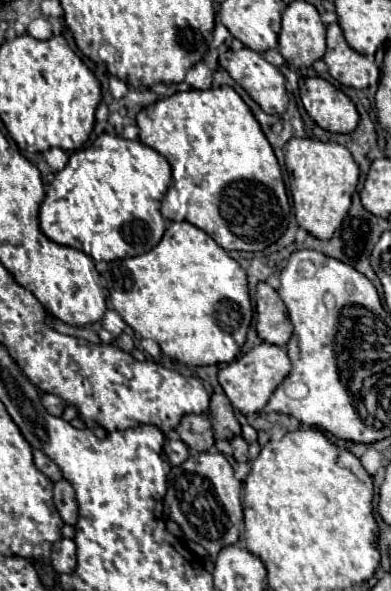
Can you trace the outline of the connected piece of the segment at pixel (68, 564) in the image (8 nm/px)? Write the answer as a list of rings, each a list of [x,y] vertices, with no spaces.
[[[60,539],[52,545],[50,553],[50,565],[58,573],[68,573],[74,571],[76,561],[74,561],[74,541],[72,539]]]

